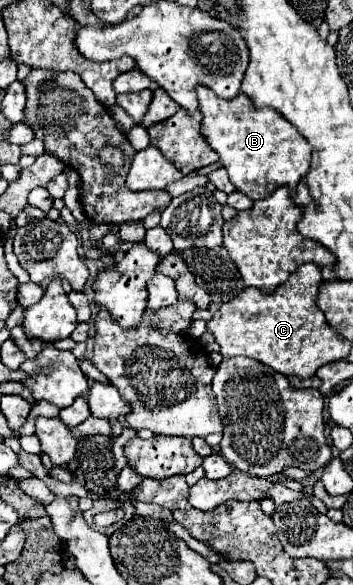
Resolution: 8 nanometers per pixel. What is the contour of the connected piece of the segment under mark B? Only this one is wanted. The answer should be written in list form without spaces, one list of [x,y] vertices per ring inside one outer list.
[[[197,85],[197,97],[199,111],[203,115],[201,135],[205,137],[209,147],[219,153],[231,183],[241,193],[257,201],[259,179],[265,179],[269,193],[281,185],[287,185],[297,205],[303,207],[311,201],[307,189],[299,185],[303,175],[309,171],[311,147],[305,137],[301,137],[293,129],[293,125],[289,125],[289,121],[281,119],[281,115],[273,109],[255,109],[253,101],[245,93],[239,93],[233,99],[221,99],[209,87]]]

